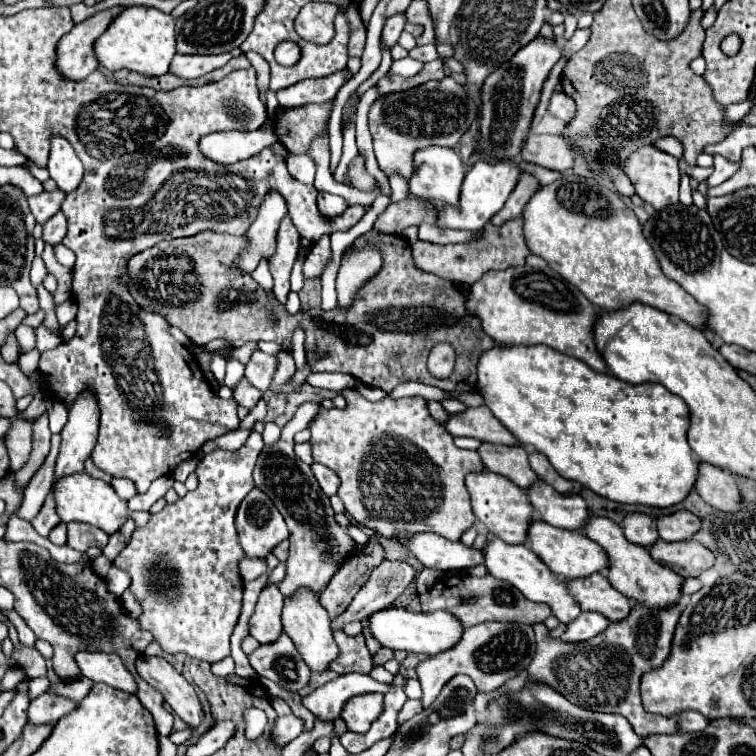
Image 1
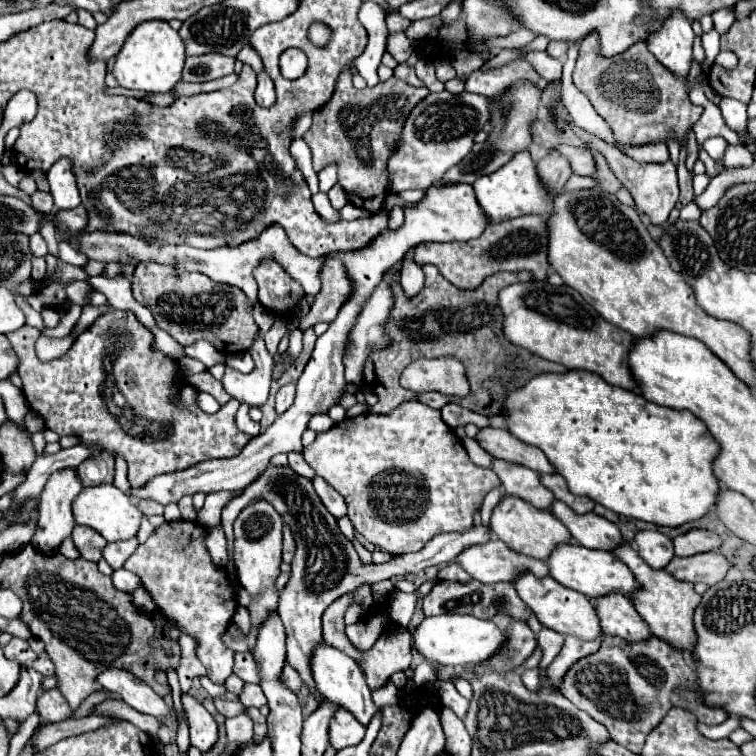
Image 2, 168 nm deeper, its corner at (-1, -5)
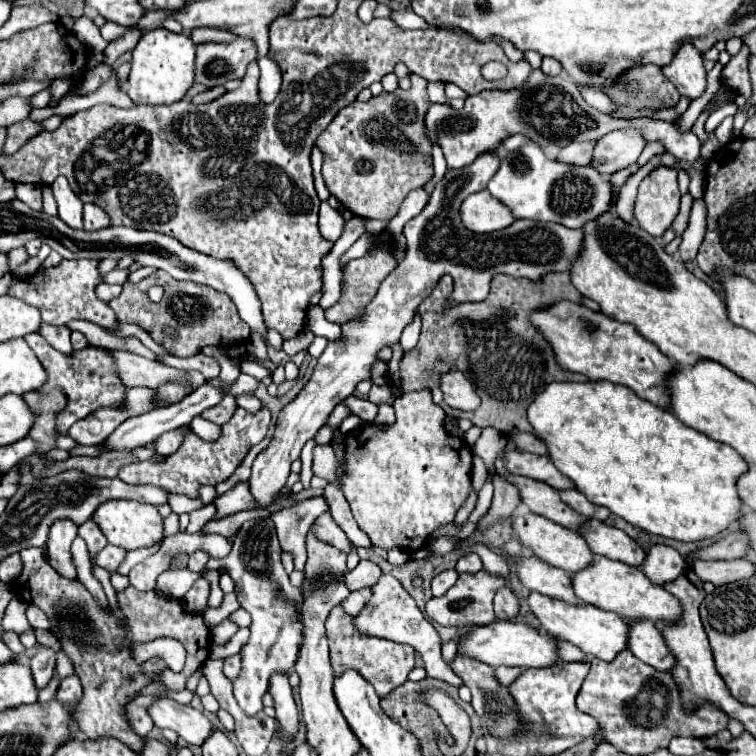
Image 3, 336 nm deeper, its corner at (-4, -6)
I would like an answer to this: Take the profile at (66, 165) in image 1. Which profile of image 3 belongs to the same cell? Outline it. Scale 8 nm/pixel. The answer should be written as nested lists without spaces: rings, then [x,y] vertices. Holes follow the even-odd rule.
[[[56,177],[56,181],[50,185],[58,203],[58,217],[70,225],[82,229],[82,201],[76,197],[76,193],[70,189],[66,177]]]

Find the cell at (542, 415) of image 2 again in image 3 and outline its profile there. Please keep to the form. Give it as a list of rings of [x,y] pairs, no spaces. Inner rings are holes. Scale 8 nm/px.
[[[554,381],[530,403],[526,417],[538,439],[546,443],[556,469],[570,477],[590,503],[608,507],[614,515],[648,533],[678,541],[700,541],[728,529],[740,517],[736,479],[746,471],[746,461],[730,445],[686,427],[668,409],[640,399],[628,387],[606,381]]]

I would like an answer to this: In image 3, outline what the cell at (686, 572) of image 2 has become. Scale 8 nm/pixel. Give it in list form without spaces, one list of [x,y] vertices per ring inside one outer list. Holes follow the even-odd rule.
[[[746,559],[694,561],[692,569],[700,581],[710,581],[714,585],[728,585],[738,579],[748,579],[754,575],[754,565]]]

